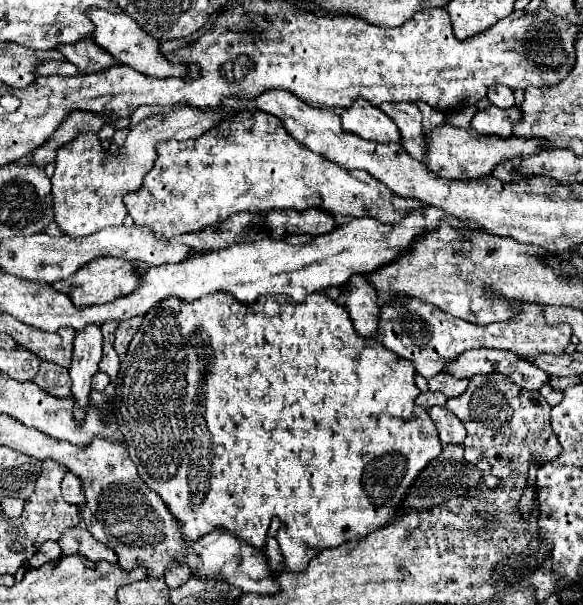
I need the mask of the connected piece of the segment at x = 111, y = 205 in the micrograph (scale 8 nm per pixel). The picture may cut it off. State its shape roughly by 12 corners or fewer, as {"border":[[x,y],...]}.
{"border":[[96,133],[58,149],[54,223],[122,225],[152,159],[108,161]]}

